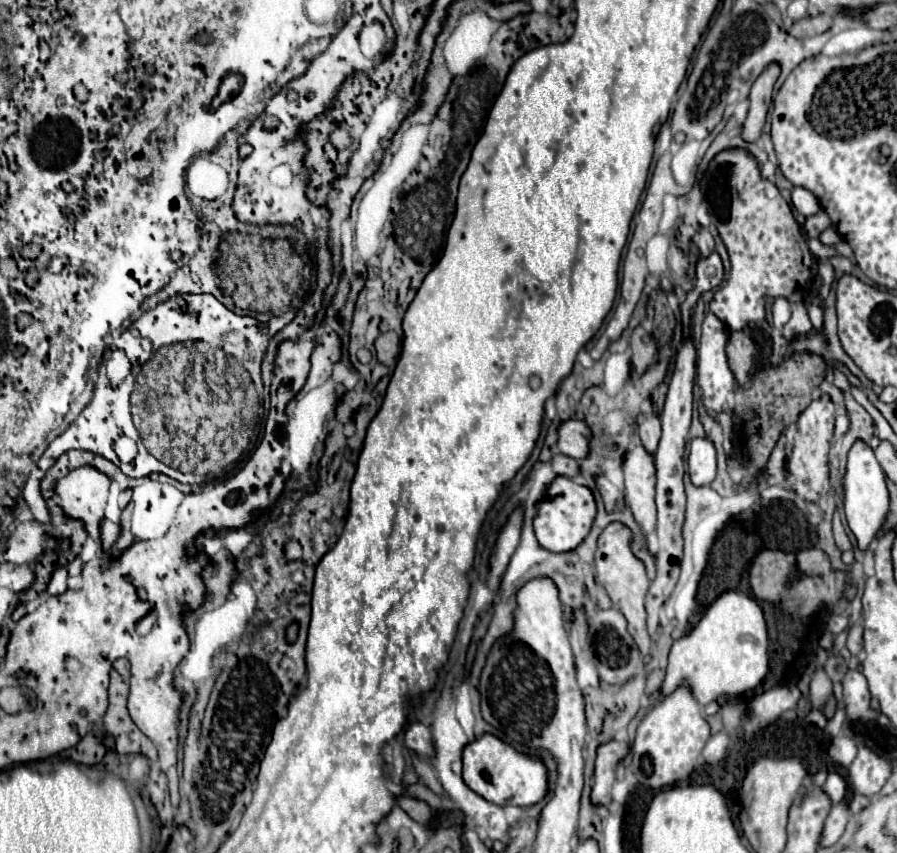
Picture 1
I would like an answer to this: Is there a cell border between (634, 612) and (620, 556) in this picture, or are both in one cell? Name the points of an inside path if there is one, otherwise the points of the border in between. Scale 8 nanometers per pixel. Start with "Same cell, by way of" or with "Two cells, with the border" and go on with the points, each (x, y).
Same cell, by way of (623, 585)

